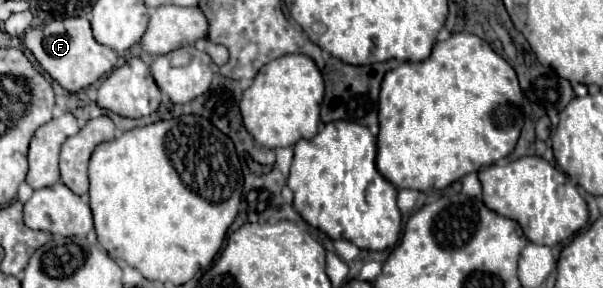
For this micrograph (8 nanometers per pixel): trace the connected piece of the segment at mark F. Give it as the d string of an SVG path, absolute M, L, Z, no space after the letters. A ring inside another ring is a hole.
M68 17L68 19L56 19L42 27L32 27L24 33L22 45L36 57L40 67L66 91L76 93L92 83L96 83L100 77L114 71L118 63L116 51L110 47L100 45L90 29L90 21L86 17Z

